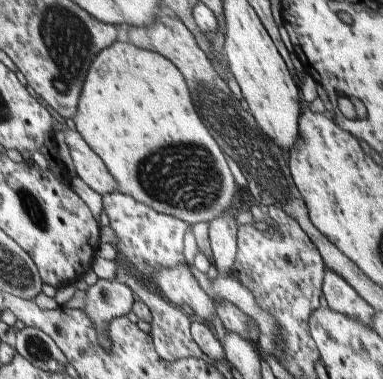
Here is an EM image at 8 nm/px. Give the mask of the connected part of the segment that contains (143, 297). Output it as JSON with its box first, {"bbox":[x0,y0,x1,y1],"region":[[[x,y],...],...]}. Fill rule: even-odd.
{"bbox":[116,263,207,362],"region":[[[122,263],[117,269],[116,280],[119,283],[128,286],[137,297],[141,300],[152,313],[152,320],[150,321],[150,333],[153,345],[160,358],[168,362],[176,362],[183,358],[195,358],[198,360],[207,360],[206,355],[201,351],[201,348],[195,343],[190,332],[190,325],[192,324],[193,317],[189,312],[183,308],[177,307],[171,302],[165,301],[165,298],[157,293],[153,293],[151,289],[147,289],[147,285],[143,285],[141,279],[135,279],[130,273],[127,272],[126,266]]]}

